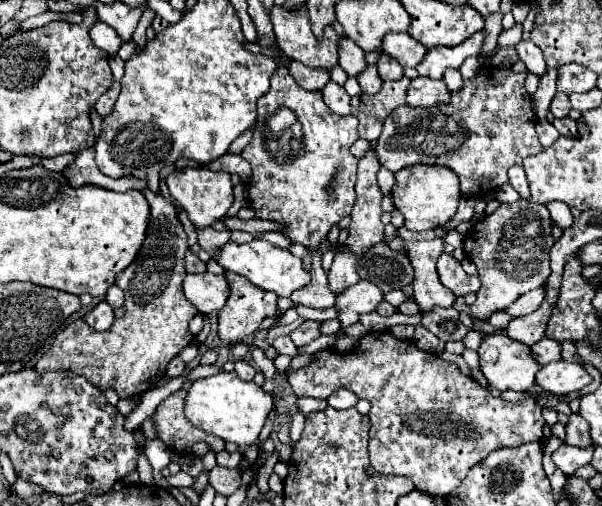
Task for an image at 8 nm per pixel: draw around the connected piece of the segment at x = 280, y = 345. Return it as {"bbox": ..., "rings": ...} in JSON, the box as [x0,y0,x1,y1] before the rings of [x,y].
{"bbox":[273,336,297,358],"rings":[[[279,336],[275,342],[273,342],[273,348],[279,352],[279,354],[287,354],[291,358],[297,356],[297,346],[291,342],[289,336]]]}

